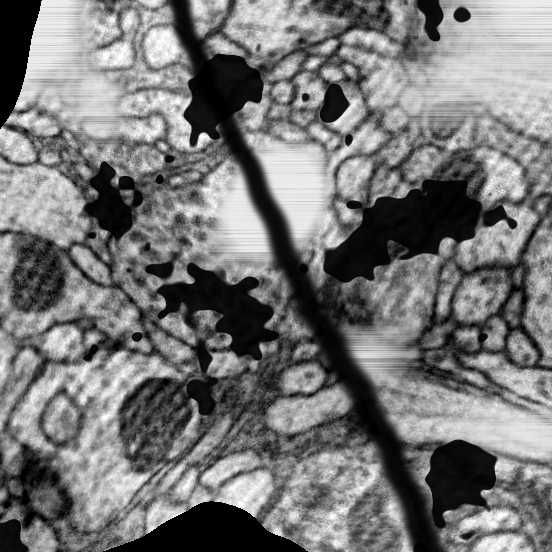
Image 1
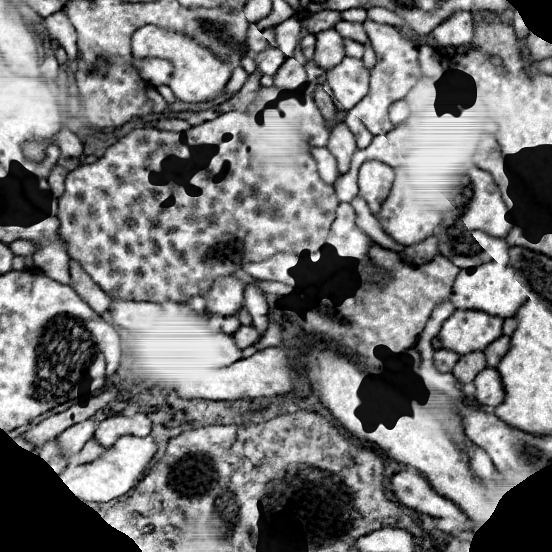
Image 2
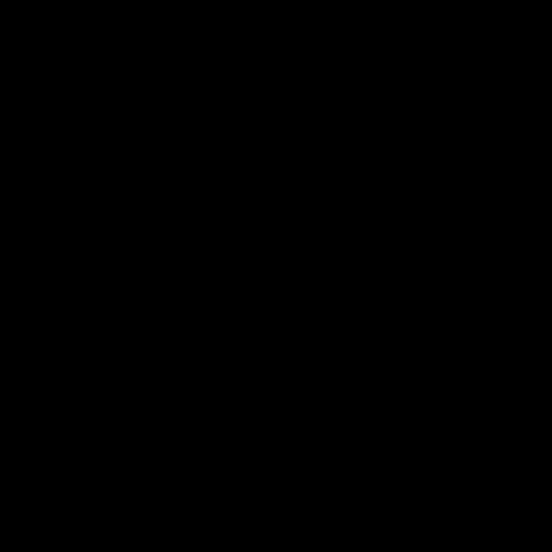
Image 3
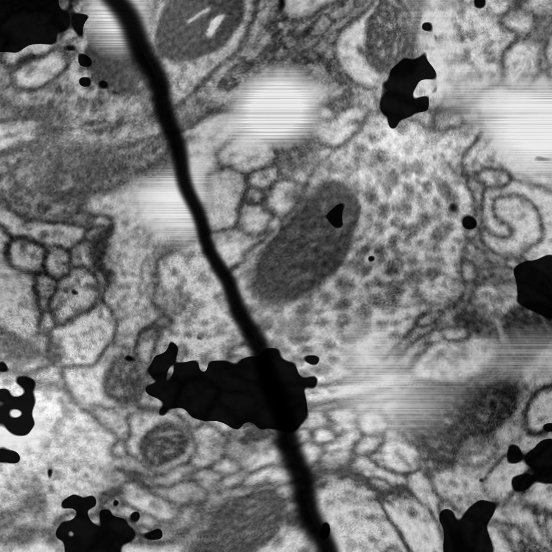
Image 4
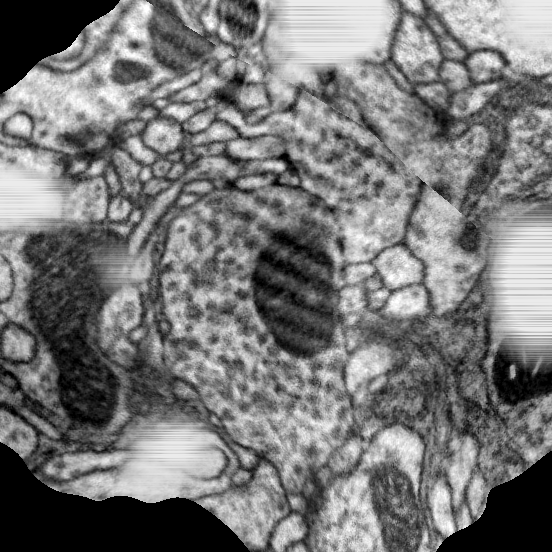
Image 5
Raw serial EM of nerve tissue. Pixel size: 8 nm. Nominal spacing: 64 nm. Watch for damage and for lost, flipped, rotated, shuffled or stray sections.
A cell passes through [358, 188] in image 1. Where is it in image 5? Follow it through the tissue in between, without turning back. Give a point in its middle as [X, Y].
[246, 149]

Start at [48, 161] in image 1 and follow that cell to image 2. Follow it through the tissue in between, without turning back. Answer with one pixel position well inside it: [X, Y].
[48, 68]

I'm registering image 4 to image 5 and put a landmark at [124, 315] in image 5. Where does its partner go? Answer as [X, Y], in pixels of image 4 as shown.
[447, 354]

